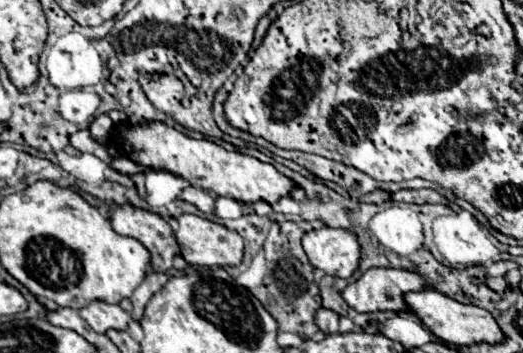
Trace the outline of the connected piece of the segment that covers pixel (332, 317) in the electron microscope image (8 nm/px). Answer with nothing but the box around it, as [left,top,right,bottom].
[315,309,339,333]

